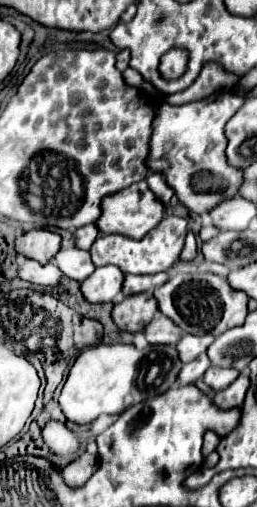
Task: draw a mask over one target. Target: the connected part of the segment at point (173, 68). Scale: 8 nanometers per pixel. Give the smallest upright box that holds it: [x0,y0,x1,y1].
[160,49,186,79]

